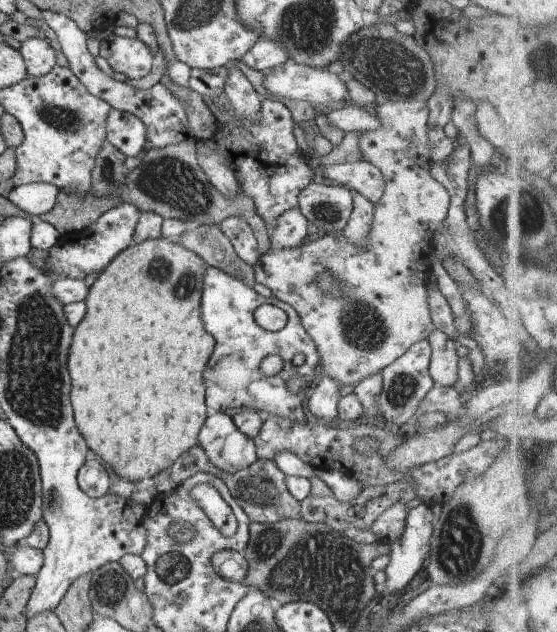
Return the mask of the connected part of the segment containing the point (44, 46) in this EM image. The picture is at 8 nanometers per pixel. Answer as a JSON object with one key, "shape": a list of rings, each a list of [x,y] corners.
{"shape":[[[29,38],[21,44],[19,53],[30,77],[41,77],[56,66],[55,50],[46,39]]]}

